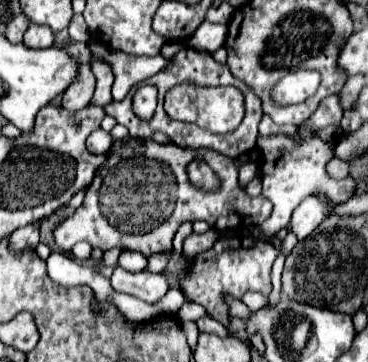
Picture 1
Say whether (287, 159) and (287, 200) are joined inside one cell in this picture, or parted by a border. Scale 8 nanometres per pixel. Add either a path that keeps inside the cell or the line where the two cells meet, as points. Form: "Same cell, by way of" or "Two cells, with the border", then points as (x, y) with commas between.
Same cell, by way of (300, 187)

